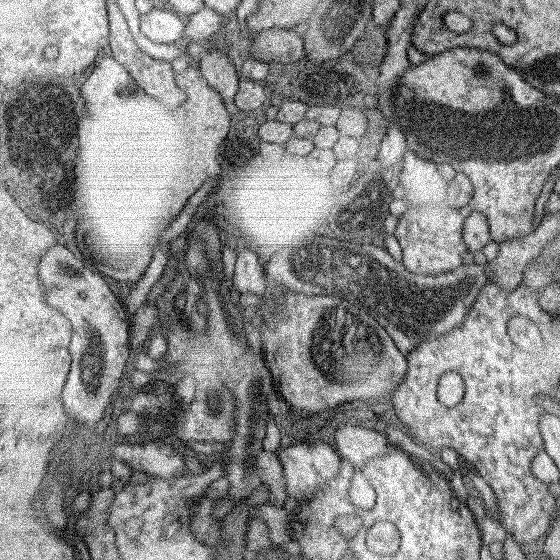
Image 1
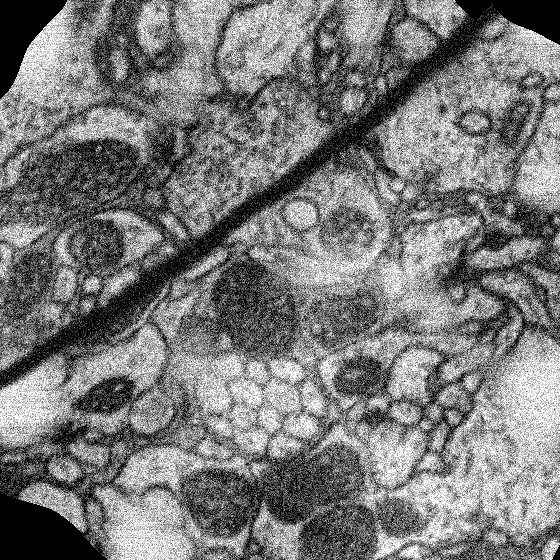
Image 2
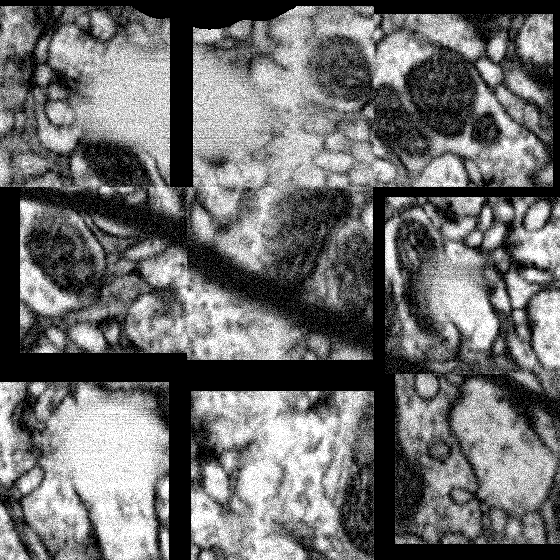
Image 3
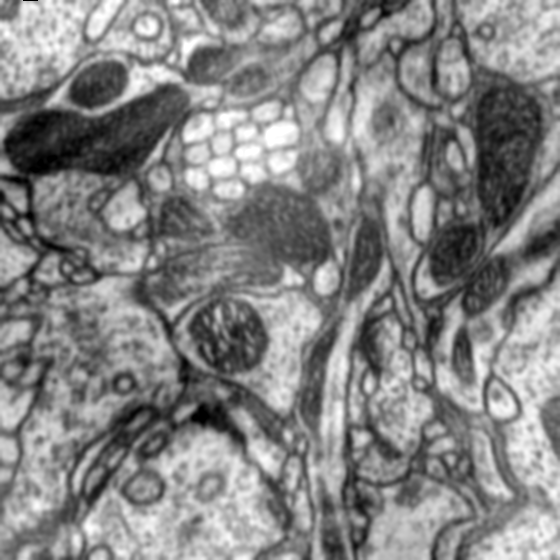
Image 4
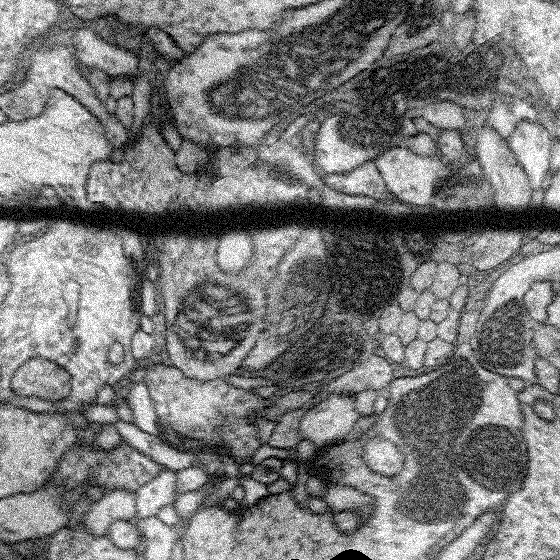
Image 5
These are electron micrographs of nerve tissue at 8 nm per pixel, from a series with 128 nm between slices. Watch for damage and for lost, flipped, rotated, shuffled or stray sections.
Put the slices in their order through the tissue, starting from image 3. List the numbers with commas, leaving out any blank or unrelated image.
3, 2, 5, 4, 1

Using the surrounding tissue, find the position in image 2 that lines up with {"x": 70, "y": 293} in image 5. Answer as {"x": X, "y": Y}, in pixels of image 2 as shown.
{"x": 433, "y": 88}

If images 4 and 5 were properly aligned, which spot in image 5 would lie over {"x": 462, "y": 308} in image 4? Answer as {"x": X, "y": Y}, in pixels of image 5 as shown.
{"x": 264, "y": 115}

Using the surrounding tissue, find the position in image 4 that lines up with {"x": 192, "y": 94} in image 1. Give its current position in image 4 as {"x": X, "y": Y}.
{"x": 376, "y": 62}

